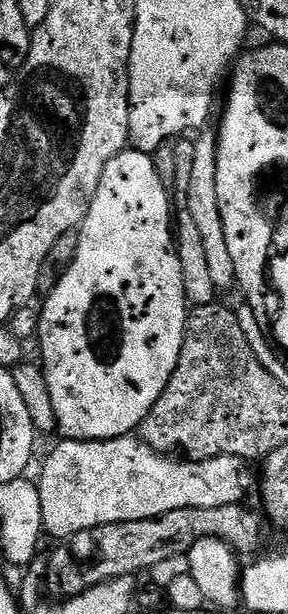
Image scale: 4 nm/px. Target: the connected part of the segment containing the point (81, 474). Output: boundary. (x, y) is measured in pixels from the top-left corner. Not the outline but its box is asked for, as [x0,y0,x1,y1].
[36,435,256,539]

